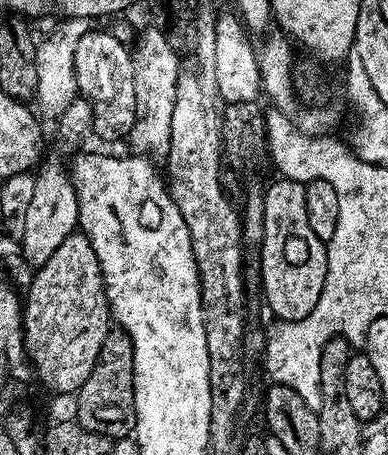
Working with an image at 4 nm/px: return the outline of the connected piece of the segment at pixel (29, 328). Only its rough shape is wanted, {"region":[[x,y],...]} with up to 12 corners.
{"region":[[90,239],[24,292],[22,343],[51,393],[84,386],[110,333]]}

